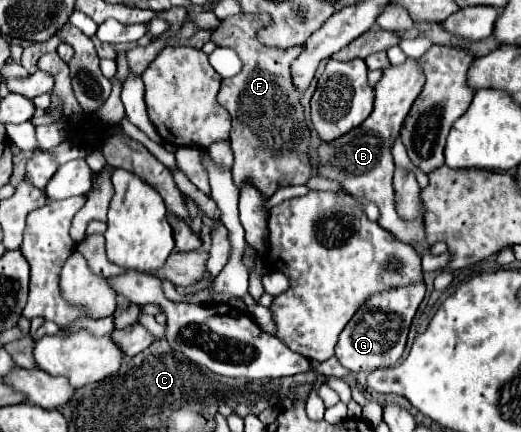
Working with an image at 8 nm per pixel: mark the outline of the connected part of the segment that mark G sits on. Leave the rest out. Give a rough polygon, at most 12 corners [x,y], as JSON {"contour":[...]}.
{"contour":[[426,284],[372,294],[336,344],[348,370],[402,356]]}

